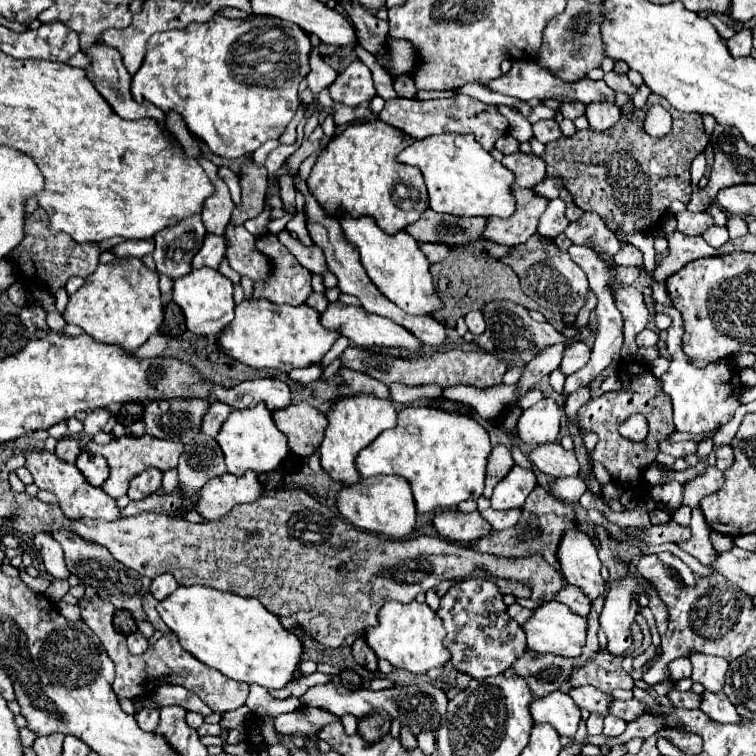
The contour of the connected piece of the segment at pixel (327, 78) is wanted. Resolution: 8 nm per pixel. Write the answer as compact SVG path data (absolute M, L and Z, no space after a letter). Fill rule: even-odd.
M311 47L311 53L309 53L311 57L309 57L309 65L311 65L311 71L309 71L309 75L307 75L307 81L309 81L309 89L313 89L313 93L315 93L315 97L319 95L319 91L323 89L323 87L327 87L331 81L333 81L333 77L337 77L337 71L321 57L321 53L319 53L319 49L317 47Z

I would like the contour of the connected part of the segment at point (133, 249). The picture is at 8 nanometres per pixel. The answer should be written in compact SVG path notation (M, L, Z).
M151 239L123 241L123 243L119 243L117 247L111 249L111 253L117 255L117 257L137 257L137 259L141 259L145 253L151 253L151 251L154 251L154 243Z

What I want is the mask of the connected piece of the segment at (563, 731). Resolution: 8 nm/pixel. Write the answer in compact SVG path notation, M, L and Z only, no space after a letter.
M553 691L547 697L535 699L529 705L531 717L535 723L549 723L557 729L559 735L573 739L581 721L581 711L567 693Z

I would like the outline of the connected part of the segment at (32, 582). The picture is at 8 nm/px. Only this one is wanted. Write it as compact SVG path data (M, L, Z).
M25 571L20 573L21 579L25 582L33 591L37 593L44 593L46 589L50 586L52 582L50 579L44 576L38 576L37 578L32 578Z

